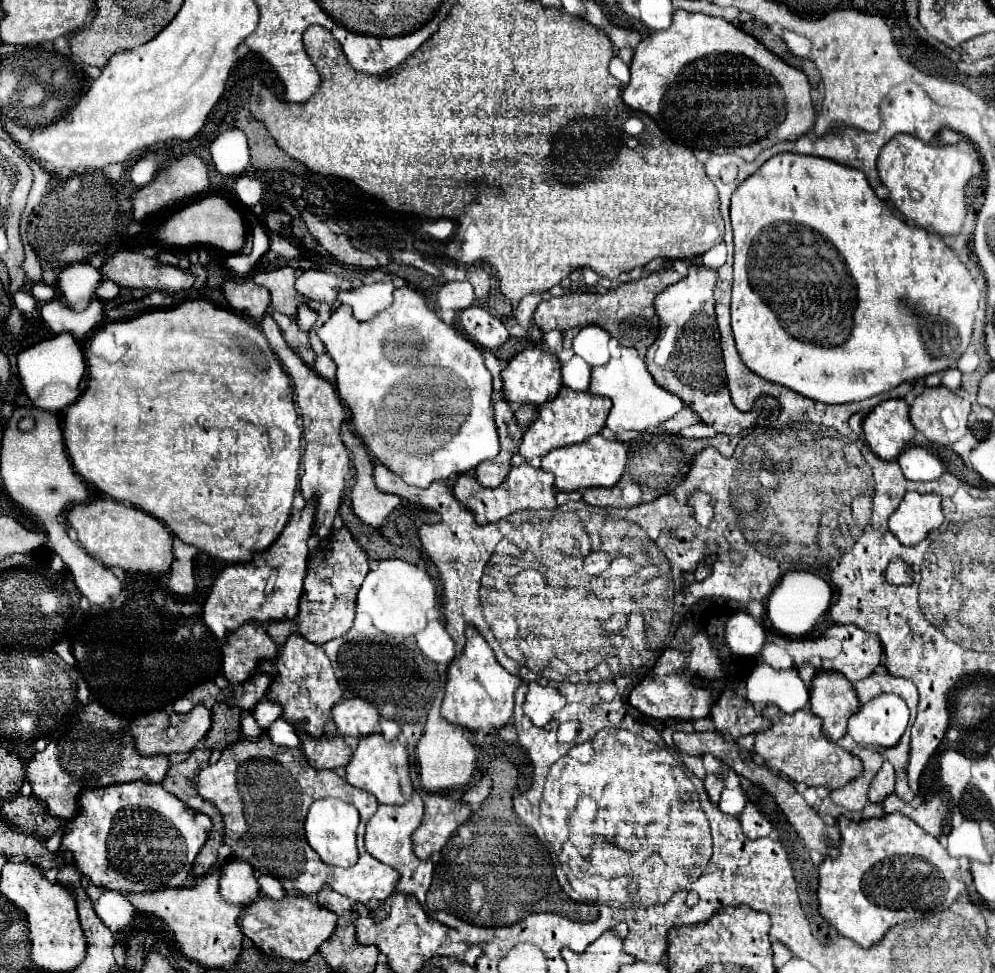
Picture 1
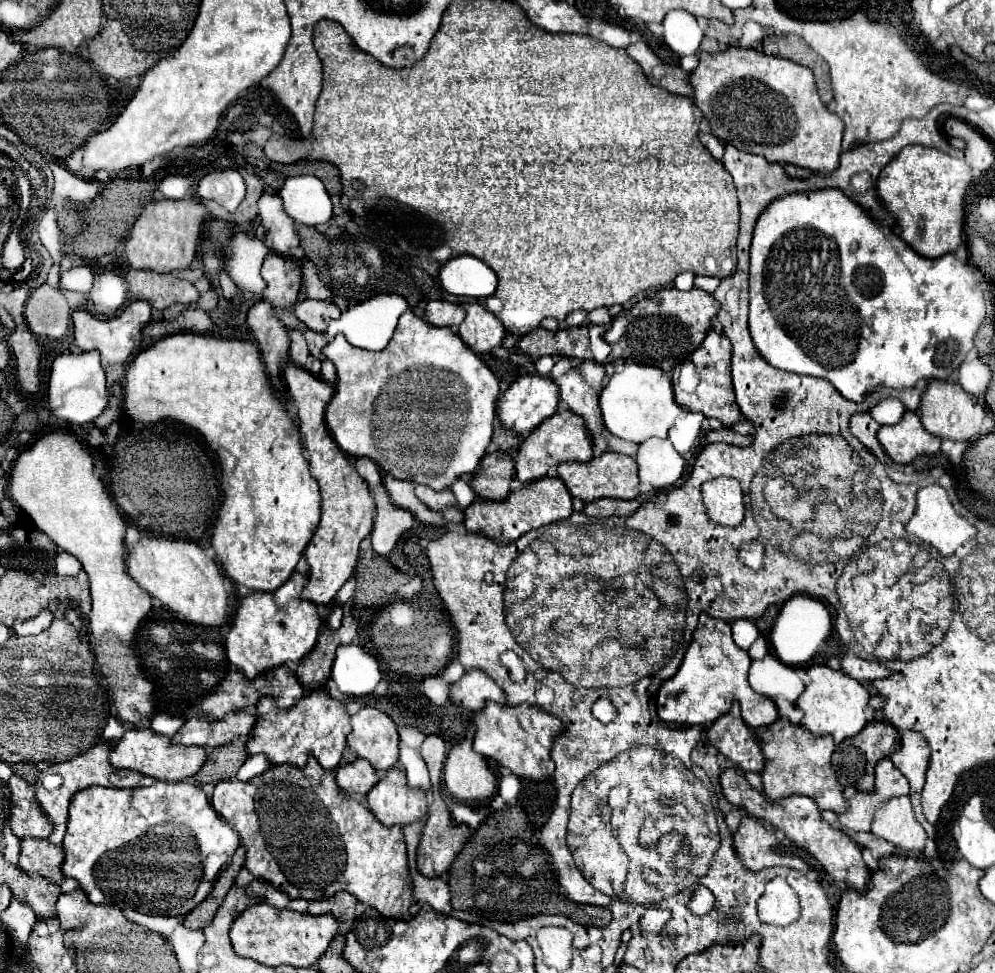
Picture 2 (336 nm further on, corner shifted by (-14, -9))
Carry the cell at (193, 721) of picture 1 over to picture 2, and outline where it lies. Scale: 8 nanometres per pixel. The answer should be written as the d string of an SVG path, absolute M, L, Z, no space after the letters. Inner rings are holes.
M128 728L124 736L114 742L114 750L110 756L110 762L116 768L136 770L144 776L152 776L164 782L180 782L194 776L202 768L204 760L206 760L206 750L202 750L202 746L190 746L190 748L176 746L170 742L168 736L156 734L150 728Z

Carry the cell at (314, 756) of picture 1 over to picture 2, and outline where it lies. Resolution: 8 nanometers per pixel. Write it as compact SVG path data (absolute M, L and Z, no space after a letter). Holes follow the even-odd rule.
M356 758L350 764L342 764L336 768L336 784L352 794L352 792L362 792L368 794L368 790L380 780L378 772L370 766L370 762Z

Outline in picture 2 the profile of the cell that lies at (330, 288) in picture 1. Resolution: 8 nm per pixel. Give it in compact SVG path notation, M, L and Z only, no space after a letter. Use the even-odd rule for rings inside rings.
M302 300L294 306L294 314L310 328L324 332L330 318L340 316L340 308L332 300Z

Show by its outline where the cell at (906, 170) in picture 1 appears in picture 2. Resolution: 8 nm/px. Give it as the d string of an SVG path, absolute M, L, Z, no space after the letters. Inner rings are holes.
M906 146L880 172L876 190L884 206L902 226L902 240L926 258L954 252L964 242L964 196L972 184L970 166L946 152L924 146Z

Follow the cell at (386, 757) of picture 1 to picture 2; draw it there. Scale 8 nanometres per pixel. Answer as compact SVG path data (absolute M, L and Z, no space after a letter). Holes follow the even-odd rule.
M394 766L384 772L374 790L370 790L368 804L372 814L384 826L406 826L418 822L428 810L426 792L422 788L408 788L402 766Z

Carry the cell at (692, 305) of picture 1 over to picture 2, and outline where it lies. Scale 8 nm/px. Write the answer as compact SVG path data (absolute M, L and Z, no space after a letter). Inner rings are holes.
M710 330L702 342L702 346L690 354L690 362L694 362L696 372L698 372L698 384L694 390L684 392L678 384L674 384L674 394L676 402L680 406L686 406L692 412L702 412L704 416L720 420L724 426L732 428L738 420L742 420L742 412L734 400L734 390L732 390L732 378L730 378L730 354L732 346L730 340L724 334L718 334L716 330Z

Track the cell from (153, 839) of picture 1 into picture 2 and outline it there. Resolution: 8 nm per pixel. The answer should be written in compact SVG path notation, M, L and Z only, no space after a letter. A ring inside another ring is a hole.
M154 782L148 788L126 790L88 786L74 794L70 802L62 872L74 878L94 904L110 904L118 910L138 910L152 916L184 916L212 890L212 884L204 880L206 858L210 854L234 854L238 844L238 834L216 814L200 786L188 782Z

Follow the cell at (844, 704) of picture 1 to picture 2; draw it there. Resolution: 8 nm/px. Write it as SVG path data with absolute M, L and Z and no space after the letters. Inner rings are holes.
M882 720L868 722L854 738L840 742L832 756L832 764L838 772L838 780L842 786L854 786L858 790L872 790L874 788L874 766L878 760L886 758L894 750L898 750L900 732Z

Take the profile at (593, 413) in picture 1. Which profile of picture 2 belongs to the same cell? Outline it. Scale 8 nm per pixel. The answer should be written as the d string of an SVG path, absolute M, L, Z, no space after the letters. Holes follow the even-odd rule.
M570 410L556 412L554 416L546 418L536 430L532 430L530 436L526 436L520 444L516 456L516 476L520 478L520 482L526 484L544 478L550 466L558 466L562 462L588 462L592 458L592 446L592 436L588 434L582 416Z

